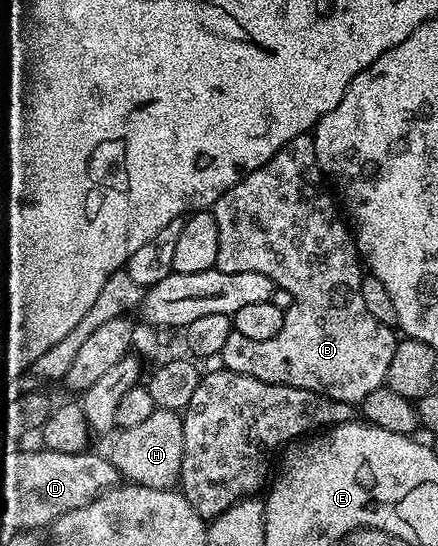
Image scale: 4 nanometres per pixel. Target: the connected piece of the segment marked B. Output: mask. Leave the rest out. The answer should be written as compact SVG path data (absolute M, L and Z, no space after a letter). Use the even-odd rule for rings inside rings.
M309 134L295 136L295 140L279 148L263 168L251 172L239 180L239 184L223 192L211 212L219 228L216 269L228 274L263 272L263 276L273 281L274 287L287 289L294 297L294 303L285 311L283 328L279 328L271 340L247 340L247 336L237 333L227 336L227 344L223 344L223 352L219 355L224 369L243 376L255 376L255 380L303 388L319 392L331 400L354 404L364 402L371 392L385 385L387 368L391 368L391 356L395 356L399 338L394 327L379 324L379 320L375 320L363 305L363 263L354 235L339 213L338 203L321 173L315 144Z

